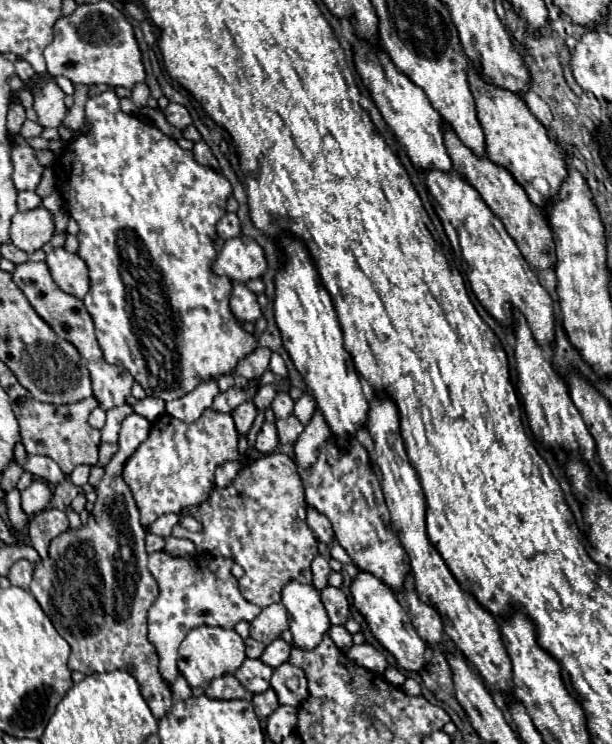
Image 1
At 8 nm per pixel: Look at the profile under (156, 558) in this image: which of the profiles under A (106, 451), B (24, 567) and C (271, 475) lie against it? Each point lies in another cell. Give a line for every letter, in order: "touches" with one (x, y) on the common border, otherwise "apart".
A: apart
B: apart
C: touches (247, 599)

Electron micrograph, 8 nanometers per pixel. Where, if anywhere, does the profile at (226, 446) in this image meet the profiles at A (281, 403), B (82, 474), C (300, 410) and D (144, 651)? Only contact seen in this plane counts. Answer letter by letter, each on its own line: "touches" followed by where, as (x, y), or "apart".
A: apart
B: apart
C: apart
D: touches (128, 485)

